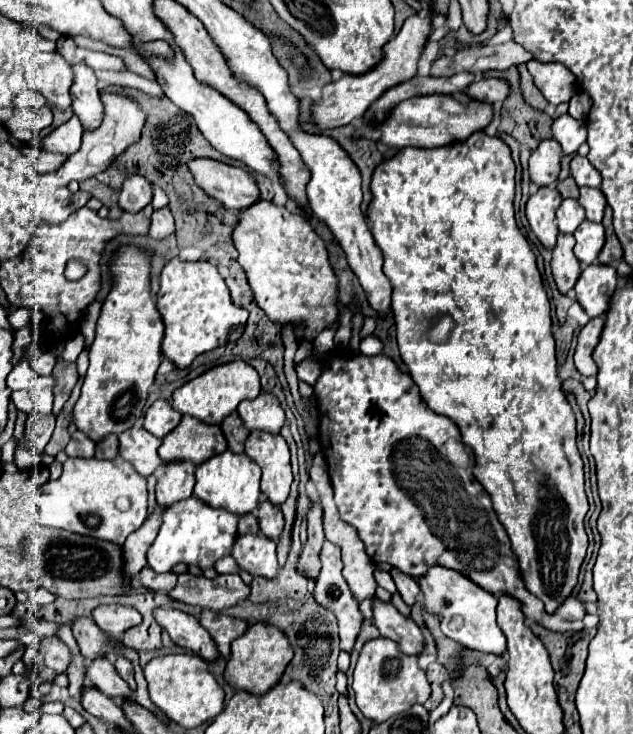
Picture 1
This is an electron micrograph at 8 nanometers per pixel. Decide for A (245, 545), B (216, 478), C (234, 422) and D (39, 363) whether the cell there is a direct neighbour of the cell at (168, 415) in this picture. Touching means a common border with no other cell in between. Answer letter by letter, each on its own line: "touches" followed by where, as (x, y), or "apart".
A: apart
B: apart
C: apart
D: apart

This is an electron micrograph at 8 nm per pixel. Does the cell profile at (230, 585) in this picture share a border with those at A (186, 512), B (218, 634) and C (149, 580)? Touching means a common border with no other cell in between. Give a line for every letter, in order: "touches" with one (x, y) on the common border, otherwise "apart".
A: touches (228, 572)
B: touches (214, 610)
C: touches (175, 585)

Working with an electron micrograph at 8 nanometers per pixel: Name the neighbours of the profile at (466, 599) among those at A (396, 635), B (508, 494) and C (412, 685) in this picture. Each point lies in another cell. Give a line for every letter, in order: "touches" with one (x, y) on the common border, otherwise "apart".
A: apart
B: apart
C: apart

